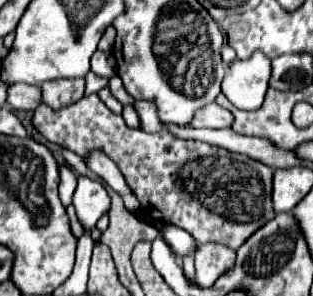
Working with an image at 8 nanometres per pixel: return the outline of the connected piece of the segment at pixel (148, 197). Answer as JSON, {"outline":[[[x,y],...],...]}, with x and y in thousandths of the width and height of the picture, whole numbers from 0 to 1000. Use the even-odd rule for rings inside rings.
{"outline":[[[313,321],[262,328],[256,341],[198,361],[198,368],[160,368],[153,355],[128,355],[109,375],[109,429],[166,483],[211,497],[249,524],[275,524],[288,503],[319,503],[339,517],[390,578],[409,632],[447,679],[447,706],[479,740],[543,747],[569,760],[575,774],[594,774],[620,794],[633,821],[709,821],[735,841],[754,841],[754,828],[773,828],[812,774],[837,767],[863,733],[875,733],[869,706],[869,571],[843,557],[837,544],[818,544],[792,524],[741,517],[645,476],[588,476],[562,470],[556,456],[511,443],[498,456],[473,456],[454,436],[415,436],[396,422],[390,389],[358,382]]]}

